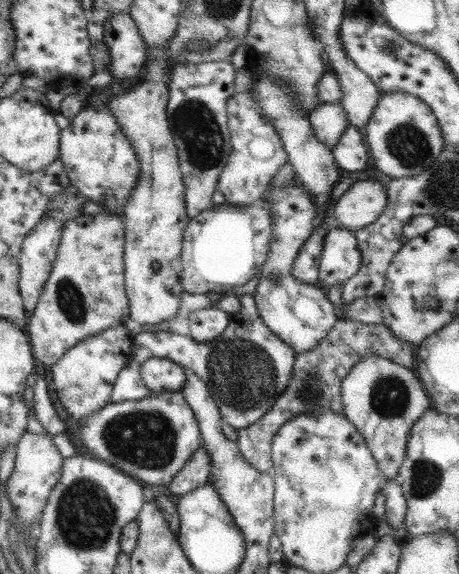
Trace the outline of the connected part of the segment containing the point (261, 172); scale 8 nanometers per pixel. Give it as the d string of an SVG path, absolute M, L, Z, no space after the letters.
M253 91L234 92L227 101L227 124L231 135L231 152L220 174L217 190L225 197L225 203L235 206L250 205L269 189L271 179L287 163L287 153L276 128L265 116Z

